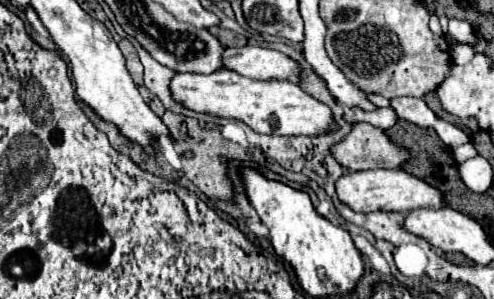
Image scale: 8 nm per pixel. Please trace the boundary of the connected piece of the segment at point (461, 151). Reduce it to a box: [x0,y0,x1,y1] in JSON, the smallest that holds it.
[453,142,477,162]

